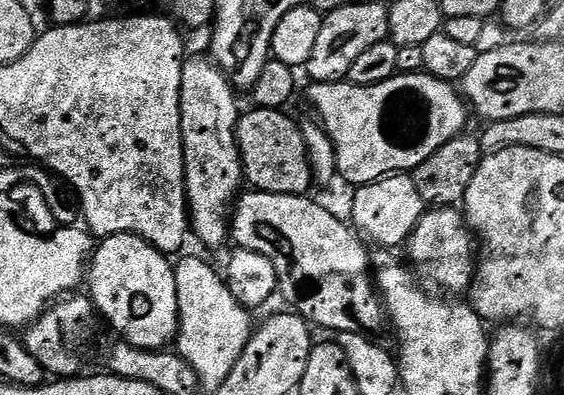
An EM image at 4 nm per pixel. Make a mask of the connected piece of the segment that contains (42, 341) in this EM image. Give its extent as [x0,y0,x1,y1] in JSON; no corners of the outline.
[22,294,97,379]

